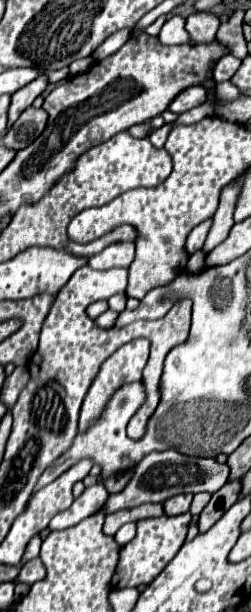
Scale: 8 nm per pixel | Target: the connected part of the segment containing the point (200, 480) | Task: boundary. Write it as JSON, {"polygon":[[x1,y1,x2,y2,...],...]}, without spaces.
{"polygon":[[165,450,165,452,151,452,149,456,145,456,139,466,133,468,133,476,127,482,127,486,117,492,117,494,109,494,105,506,103,506,103,514,113,514,125,508,135,508,141,506,145,502,165,502,167,498,175,496,175,494,197,494,197,492,217,492,229,476,229,466,227,464,219,464,213,458,195,458,195,456,185,456,177,450]]}

